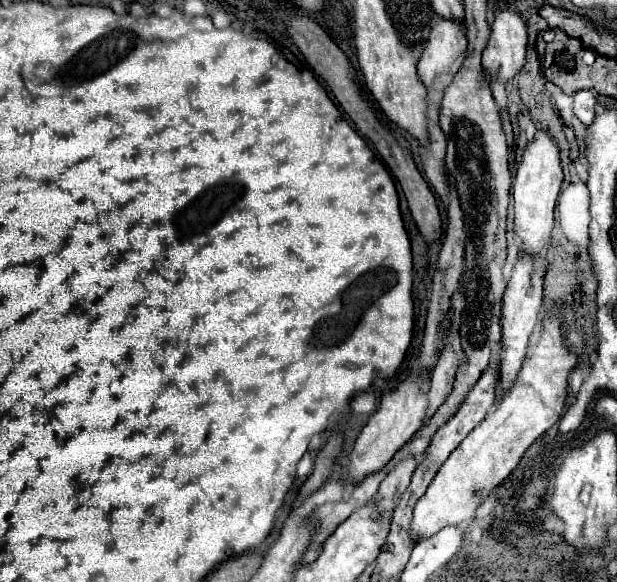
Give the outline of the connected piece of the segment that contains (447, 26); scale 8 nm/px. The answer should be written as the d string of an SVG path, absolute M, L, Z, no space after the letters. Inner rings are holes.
M435 17L431 35L419 59L419 79L429 91L445 91L457 69L463 65L467 49L465 21Z

